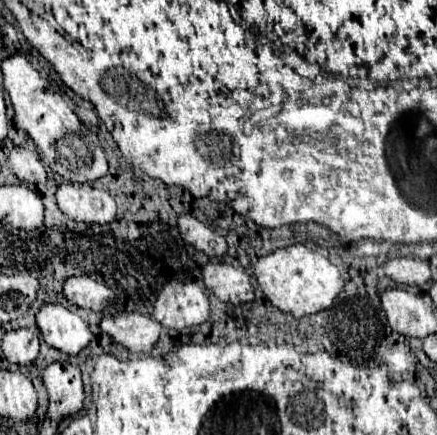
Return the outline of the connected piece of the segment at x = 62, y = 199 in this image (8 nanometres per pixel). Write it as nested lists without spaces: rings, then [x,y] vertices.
[[[62,184],[56,192],[58,208],[76,222],[108,224],[116,218],[116,202],[110,192],[88,184]]]

